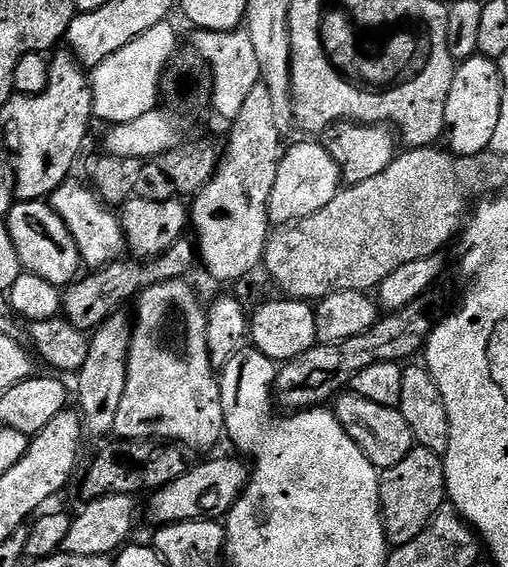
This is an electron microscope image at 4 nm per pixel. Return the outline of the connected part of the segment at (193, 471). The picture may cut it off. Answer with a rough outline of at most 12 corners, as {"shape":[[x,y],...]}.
{"shape":[[242,457],[192,465],[150,495],[156,527],[223,520],[243,495]]}

